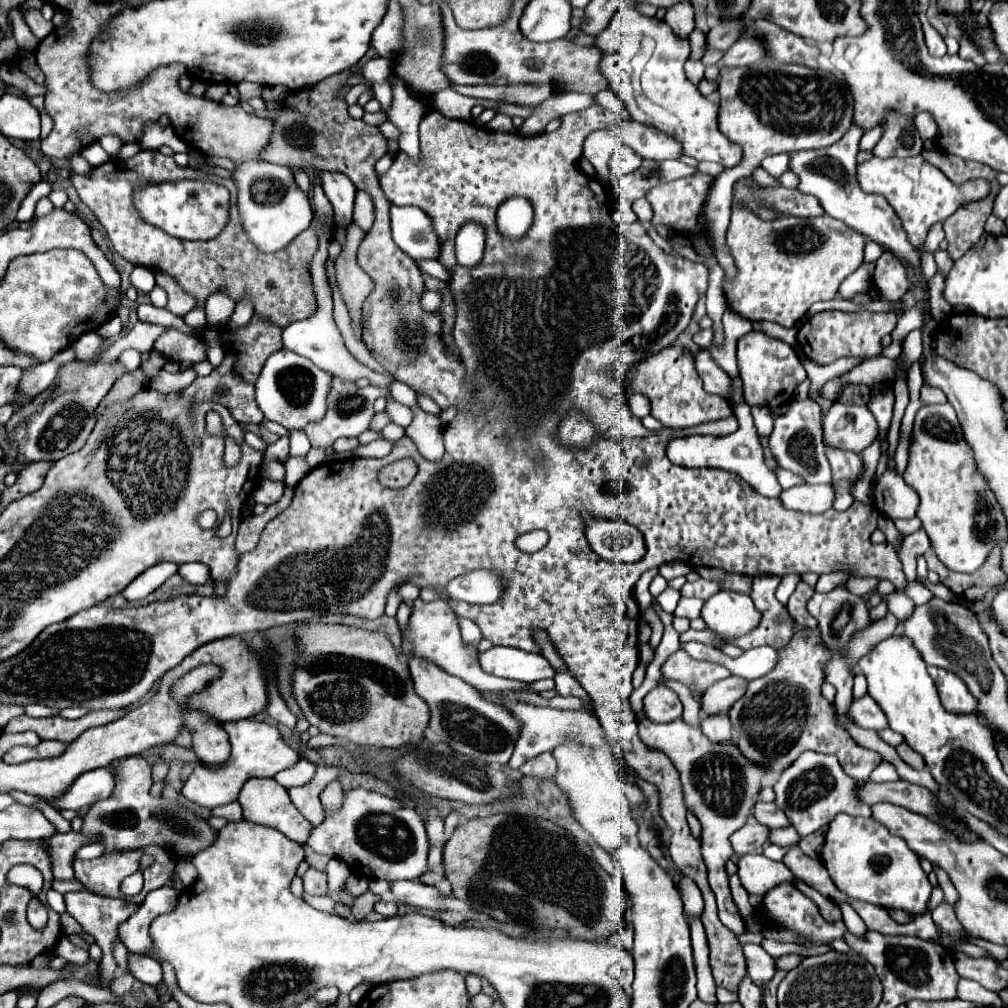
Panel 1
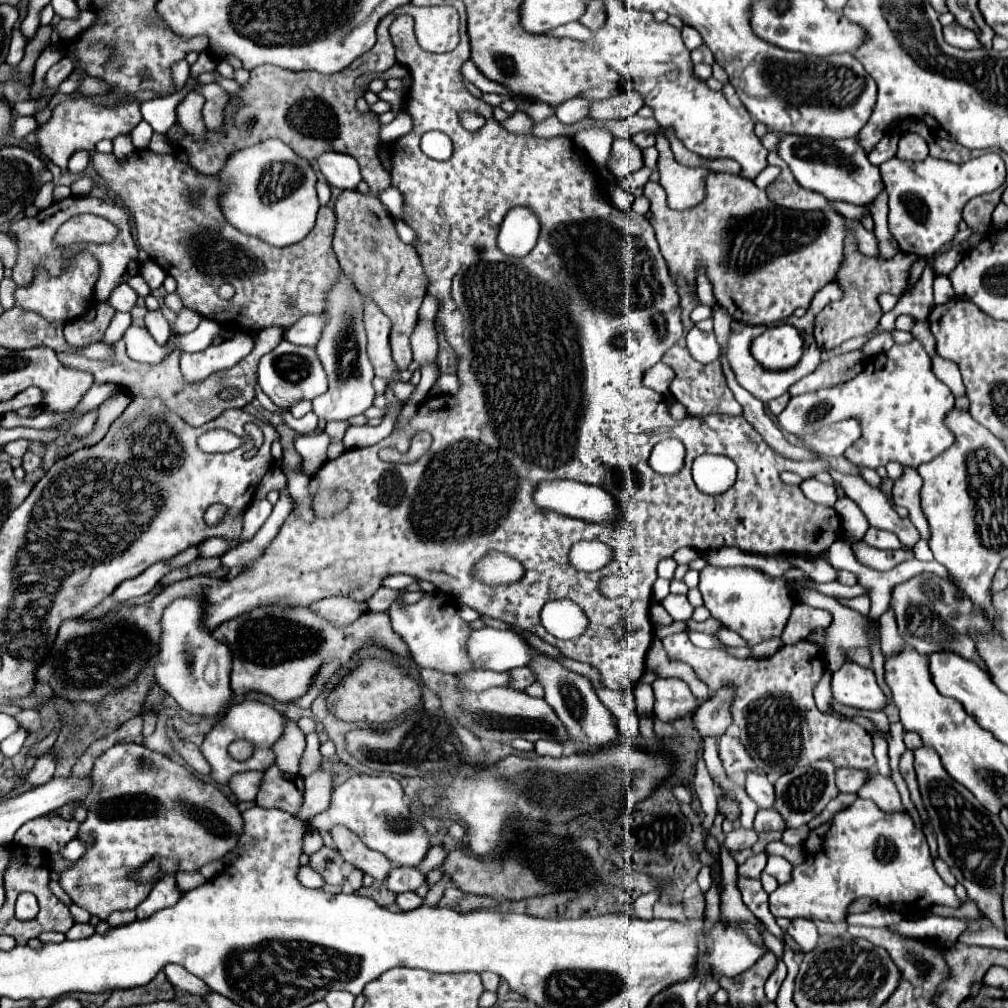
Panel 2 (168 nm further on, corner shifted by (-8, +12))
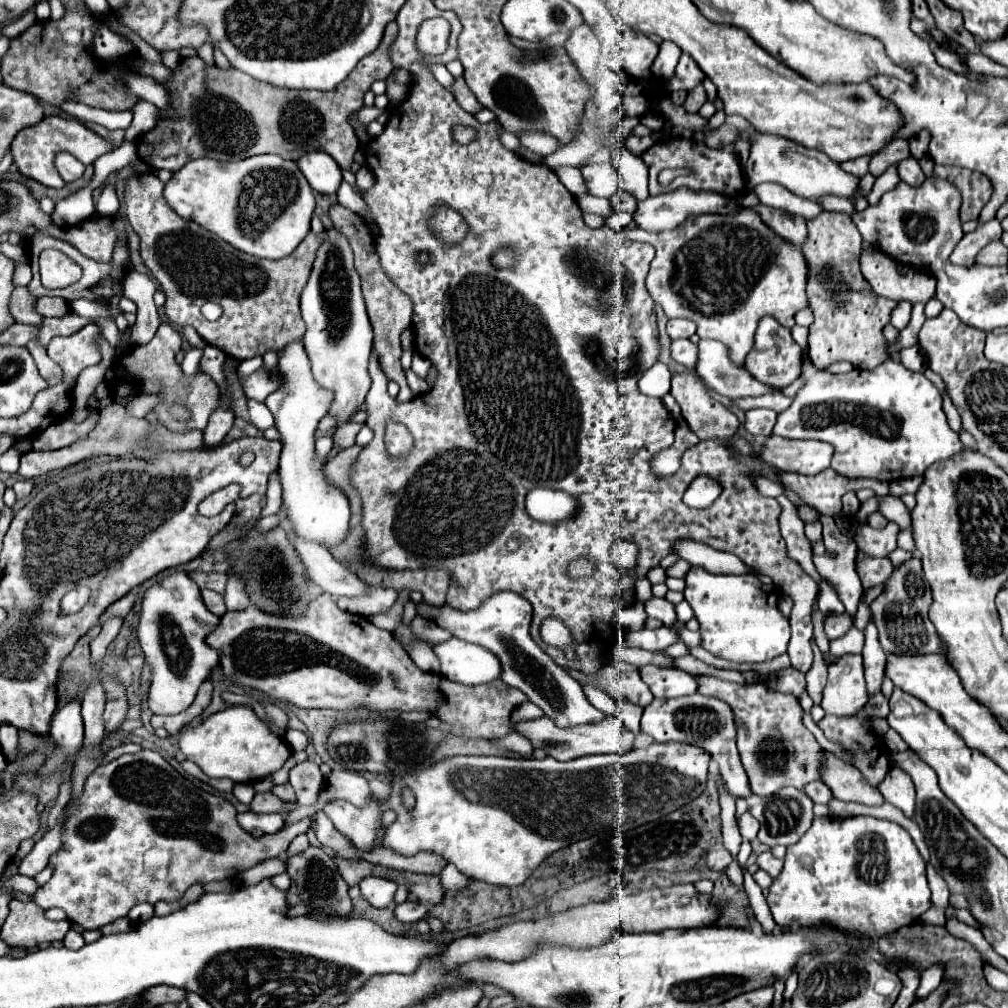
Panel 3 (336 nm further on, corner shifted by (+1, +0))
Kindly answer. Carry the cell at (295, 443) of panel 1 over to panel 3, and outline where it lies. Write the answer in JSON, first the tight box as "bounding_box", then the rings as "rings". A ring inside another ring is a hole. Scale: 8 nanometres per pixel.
{"bounding_box":[247,400,275,430],"rings":[[[249,400],[247,402],[249,406],[249,416],[251,416],[251,424],[257,426],[259,430],[267,430],[275,424],[275,418],[271,416],[271,412],[261,404],[261,402],[255,402],[255,400]]]}

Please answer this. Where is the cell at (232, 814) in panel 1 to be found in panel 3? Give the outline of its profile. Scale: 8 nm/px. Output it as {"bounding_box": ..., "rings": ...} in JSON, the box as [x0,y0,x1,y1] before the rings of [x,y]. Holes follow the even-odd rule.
{"bounding_box":[233,784,255,804],"rings":[[[235,784],[233,786],[233,796],[241,802],[241,804],[249,804],[255,796],[255,790],[251,784]]]}

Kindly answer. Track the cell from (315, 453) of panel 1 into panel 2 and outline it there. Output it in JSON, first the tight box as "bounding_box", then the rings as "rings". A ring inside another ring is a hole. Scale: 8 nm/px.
{"bounding_box":[344,414,394,448],"rings":[[[386,414],[382,424],[372,428],[372,426],[352,426],[346,430],[344,444],[346,448],[362,448],[362,446],[372,446],[386,438],[394,430],[394,414]]]}

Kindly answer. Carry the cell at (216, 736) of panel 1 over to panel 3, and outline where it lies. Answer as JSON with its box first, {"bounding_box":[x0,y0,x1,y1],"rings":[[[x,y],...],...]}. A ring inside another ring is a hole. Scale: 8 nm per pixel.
{"bounding_box":[137,572,219,714],"rings":[[[173,572],[143,594],[137,634],[145,662],[151,666],[147,706],[153,714],[177,714],[189,708],[199,686],[209,680],[211,672],[219,666],[219,652],[205,642],[205,636],[217,626],[217,620],[219,616],[205,608],[199,586],[185,572]]]}

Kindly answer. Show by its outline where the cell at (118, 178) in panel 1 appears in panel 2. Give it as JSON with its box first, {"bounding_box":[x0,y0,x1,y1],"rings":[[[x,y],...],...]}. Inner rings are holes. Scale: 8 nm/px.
{"bounding_box":[92,150,340,332],"rings":[[[134,150],[126,162],[118,162],[114,154],[96,154],[92,162],[110,190],[114,190],[134,214],[138,244],[150,258],[158,258],[158,266],[166,274],[176,278],[176,294],[186,308],[232,332],[258,332],[266,326],[290,328],[298,318],[322,312],[326,290],[334,286],[340,268],[332,252],[336,226],[332,208],[320,206],[316,226],[304,240],[286,248],[274,248],[236,230],[220,212],[218,180],[196,172],[174,154]],[[190,192],[198,192],[198,202],[190,200]],[[222,284],[234,286],[236,296],[232,300],[218,298]]]}

